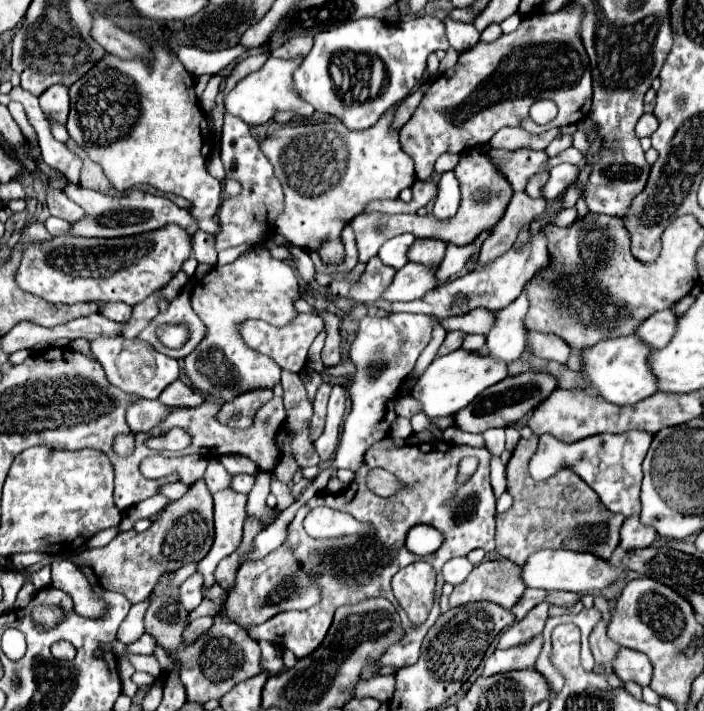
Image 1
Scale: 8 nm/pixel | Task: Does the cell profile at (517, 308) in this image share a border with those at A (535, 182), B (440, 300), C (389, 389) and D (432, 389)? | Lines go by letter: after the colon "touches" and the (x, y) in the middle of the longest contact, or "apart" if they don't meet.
A: apart
B: touches (511, 302)
C: touches (494, 323)
D: touches (498, 359)

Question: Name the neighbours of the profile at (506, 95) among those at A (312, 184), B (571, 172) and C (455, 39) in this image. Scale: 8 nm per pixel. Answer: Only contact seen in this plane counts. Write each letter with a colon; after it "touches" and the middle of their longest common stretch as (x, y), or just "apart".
A: touches (407, 155)
B: apart
C: touches (469, 48)

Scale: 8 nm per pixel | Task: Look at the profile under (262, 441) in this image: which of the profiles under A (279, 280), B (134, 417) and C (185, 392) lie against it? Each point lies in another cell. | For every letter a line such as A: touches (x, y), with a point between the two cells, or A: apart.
A: touches (214, 401)
B: touches (166, 419)
C: touches (189, 407)

